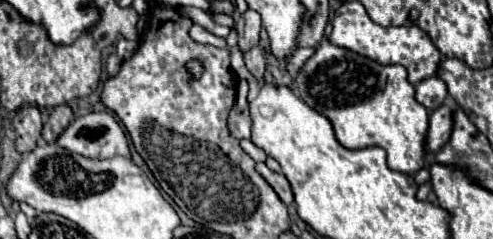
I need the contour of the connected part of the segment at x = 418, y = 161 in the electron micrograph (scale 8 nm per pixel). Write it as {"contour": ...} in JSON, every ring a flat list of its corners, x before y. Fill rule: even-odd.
{"contour":[[326,33,294,83,296,95,330,119,338,143,346,149,382,147,388,153,388,167,408,175,424,167,428,111,414,99,414,87,408,83,402,65,380,65,364,55,346,51,330,43]]}

